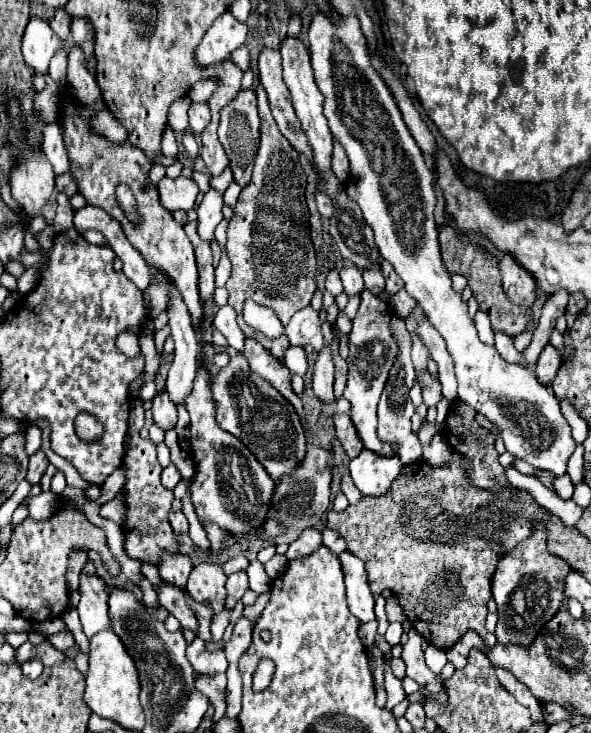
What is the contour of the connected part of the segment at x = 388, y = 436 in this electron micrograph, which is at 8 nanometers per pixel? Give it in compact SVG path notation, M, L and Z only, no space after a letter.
M394 315L394 323L392 323L392 331L396 333L396 339L400 341L400 359L394 361L392 369L390 369L390 377L388 377L388 385L384 387L384 393L382 393L382 399L380 399L380 405L378 405L378 437L380 441L388 443L394 453L402 459L402 461L420 461L420 453L422 453L422 443L418 441L418 437L412 433L412 423L410 423L410 417L414 413L414 405L410 401L410 389L412 389L412 383L414 383L414 365L410 361L410 347L412 347L412 341L410 341L410 335L406 331L406 325L402 319L398 319Z

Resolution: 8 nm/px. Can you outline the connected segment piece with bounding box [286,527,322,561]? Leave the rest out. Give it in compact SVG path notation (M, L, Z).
M314 527L306 529L294 543L290 543L290 547L286 551L286 557L290 561L298 559L298 557L306 557L312 551L316 551L320 545L322 545L322 533L318 529L314 529Z

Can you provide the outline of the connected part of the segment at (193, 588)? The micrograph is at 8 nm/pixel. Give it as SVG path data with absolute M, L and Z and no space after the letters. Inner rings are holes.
M200 563L192 569L188 577L188 593L196 601L210 601L214 613L224 609L224 597L226 597L226 573L220 563Z

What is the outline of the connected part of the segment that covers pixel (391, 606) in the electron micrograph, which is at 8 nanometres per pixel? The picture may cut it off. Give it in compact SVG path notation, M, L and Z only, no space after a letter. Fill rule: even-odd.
M396 597L386 599L386 615L388 615L388 621L406 621L404 609L402 609L402 605L398 603Z

